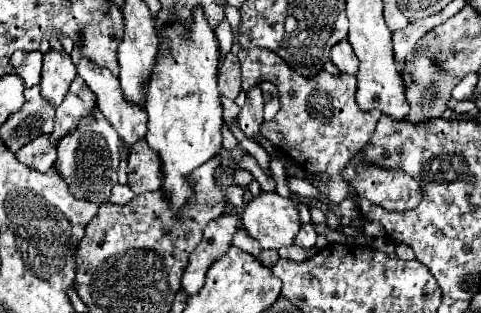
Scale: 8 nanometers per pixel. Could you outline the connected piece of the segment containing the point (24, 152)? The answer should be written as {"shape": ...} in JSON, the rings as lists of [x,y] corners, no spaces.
{"shape":[[[40,135],[32,143],[20,147],[20,151],[16,153],[16,159],[20,163],[44,173],[44,171],[52,169],[54,161],[56,161],[56,147],[52,145],[48,135]]]}

